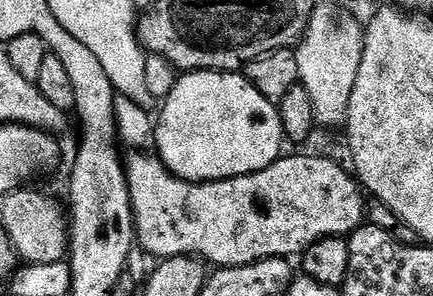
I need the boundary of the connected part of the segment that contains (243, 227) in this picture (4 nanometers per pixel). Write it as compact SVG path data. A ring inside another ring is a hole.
M138 150L131 151L129 155L125 157L124 167L130 191L130 205L134 211L136 244L148 255L158 256L154 258L159 261L173 256L196 256L210 266L235 268L273 256L294 258L308 246L312 246L312 242L320 242L320 238L349 237L350 233L364 224L367 201L362 200L364 192L359 181L326 156L286 154L272 166L256 174L194 184L172 174L157 155L142 157L143 153ZM157 236L170 241L167 244L158 244Z

